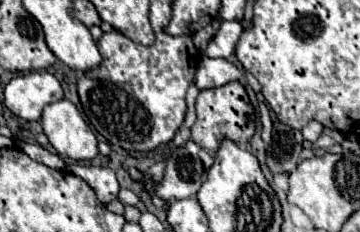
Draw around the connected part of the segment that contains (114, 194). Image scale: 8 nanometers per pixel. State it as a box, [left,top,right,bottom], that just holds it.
[68,164,118,204]

